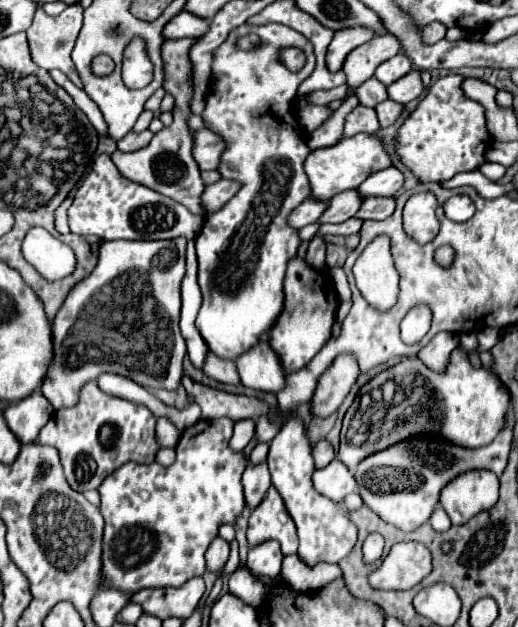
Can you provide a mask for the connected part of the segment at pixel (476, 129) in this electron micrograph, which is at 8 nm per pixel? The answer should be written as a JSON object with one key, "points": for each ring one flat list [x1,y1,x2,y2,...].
{"points":[[445,76,437,82,431,84,427,96,419,102,419,106,409,114,409,118,401,124,401,128,395,134,395,152,399,156,399,160,413,172,413,176,419,182,439,182,439,180,449,180,459,172,469,172,469,170,477,170,485,158,485,150,491,144,491,136,485,128,485,108,463,96,461,90,461,82,463,76]]}

